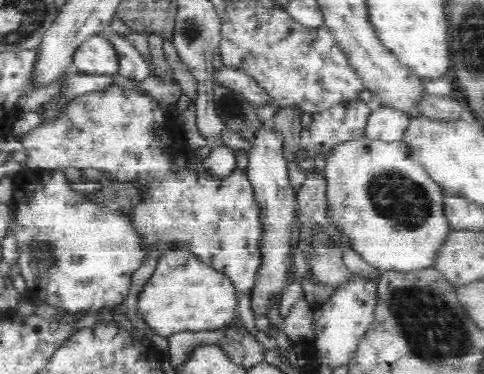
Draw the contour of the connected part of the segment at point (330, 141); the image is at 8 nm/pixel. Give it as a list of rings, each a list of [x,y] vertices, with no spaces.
[[[358,98],[343,99],[342,102],[335,103],[334,106],[310,113],[310,122],[306,128],[302,129],[298,147],[295,148],[294,154],[286,157],[288,178],[291,180],[292,186],[297,190],[309,175],[308,171],[298,165],[304,158],[310,158],[310,160],[315,160],[318,156],[328,158],[338,145],[364,138],[367,120],[372,113],[370,106]]]

